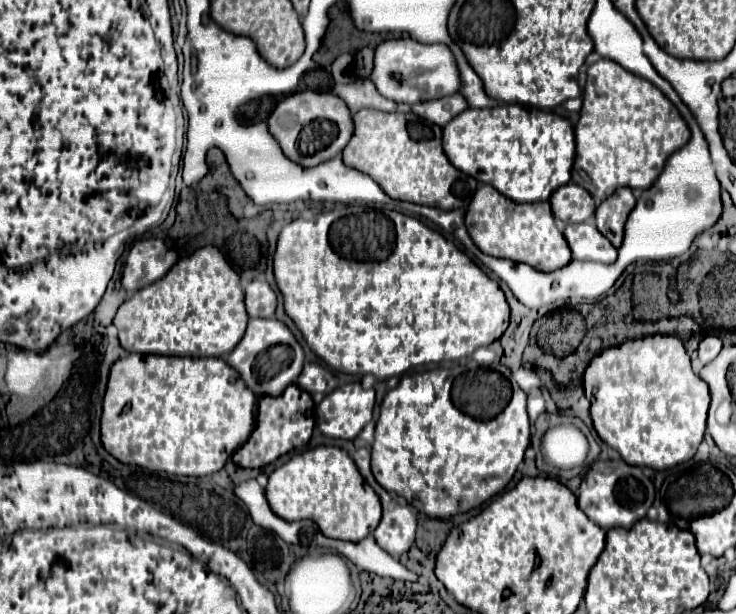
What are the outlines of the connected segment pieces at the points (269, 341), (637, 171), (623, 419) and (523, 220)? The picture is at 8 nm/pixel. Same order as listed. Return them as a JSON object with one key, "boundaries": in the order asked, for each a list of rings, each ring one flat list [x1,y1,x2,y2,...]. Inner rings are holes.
{"boundaries":[[[250,319,246,333,236,349,230,353,228,363,242,375,242,379,256,393,256,397,280,395,288,385,296,383,304,365,304,351,292,331,282,321]],[[600,59,594,65,588,67,586,87,584,87,584,105,580,109,580,121,574,127,576,135,576,161,574,169,584,171,594,187,588,187,588,183,578,183,586,191,590,191,592,197,608,199,618,187,630,187,630,189,648,189,656,177,662,173,662,167,666,159,680,147,684,147,690,139,690,129,678,109,672,105,672,101,662,95,658,87,654,87,650,81,624,71,618,63,610,59]],[[650,335,626,341,596,355,584,373,586,399,592,403,592,423,604,443,616,449,626,463,666,469,692,459,706,433,710,393,706,383,692,371,682,341,672,335]],[[480,185,466,211,466,227,472,241,486,255,528,263,542,273,556,271,572,261,570,247,554,223,554,215,548,201,514,203,512,199,502,197,494,187]]]}

